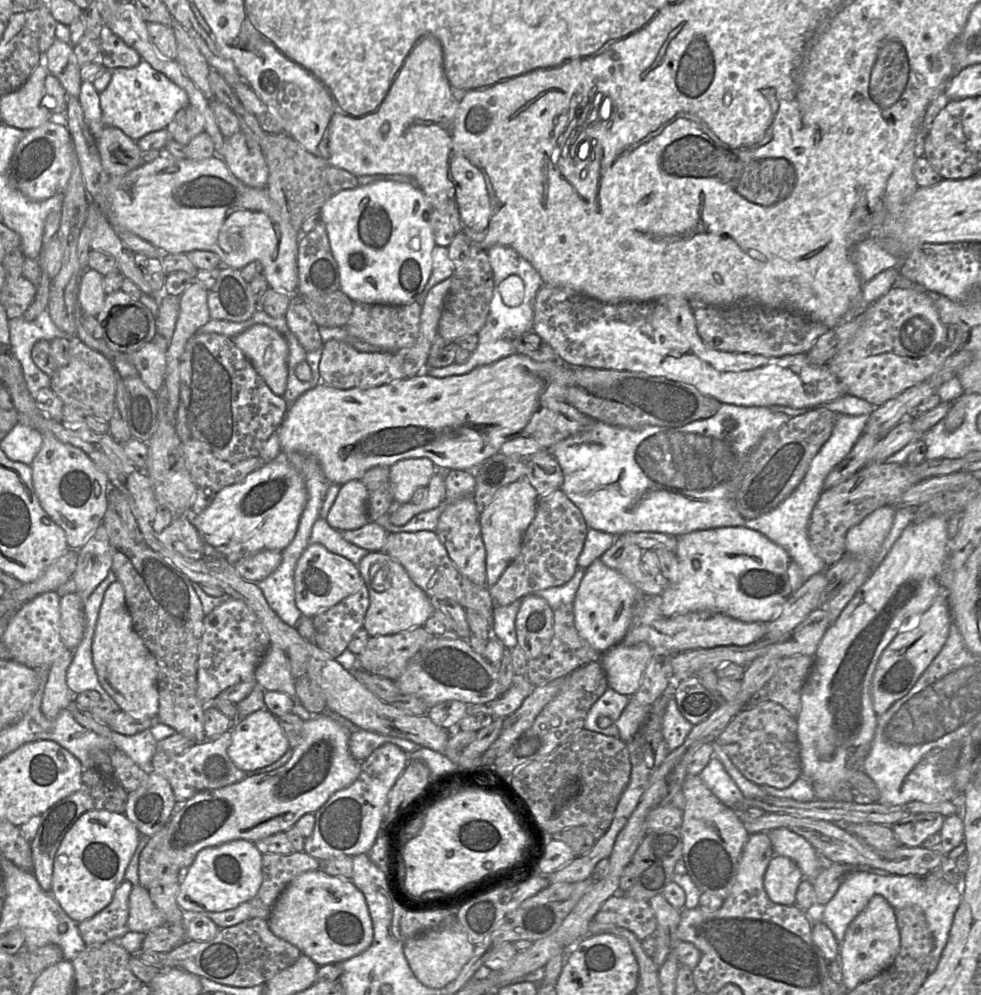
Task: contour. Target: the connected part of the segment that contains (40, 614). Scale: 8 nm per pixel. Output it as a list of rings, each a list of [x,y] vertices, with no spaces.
[[[56,591],[42,593],[25,602],[12,616],[1,641],[10,652],[11,660],[31,669],[49,669],[66,650],[60,636],[60,596]]]

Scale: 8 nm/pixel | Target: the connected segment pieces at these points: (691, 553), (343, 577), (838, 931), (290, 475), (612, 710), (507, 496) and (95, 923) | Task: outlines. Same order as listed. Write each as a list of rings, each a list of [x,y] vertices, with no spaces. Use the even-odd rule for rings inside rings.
[[[745,527],[698,530],[677,536],[675,555],[680,581],[668,583],[661,593],[661,611],[666,617],[695,611],[714,611],[742,622],[768,623],[778,617],[787,599],[805,582],[798,565],[781,546],[760,532]]]
[[[311,543],[306,547],[295,567],[295,604],[302,615],[313,617],[356,593],[363,585],[357,565],[340,555],[331,553],[321,544]]]
[[[949,864],[939,869],[944,871],[944,875],[938,872],[930,872],[925,876],[915,875],[881,875],[873,871],[853,871],[850,872],[833,898],[823,907],[815,910],[810,916],[812,923],[822,922],[828,926],[836,940],[841,943],[845,937],[849,924],[867,906],[874,895],[883,896],[887,902],[895,909],[907,906],[919,906],[925,915],[928,926],[934,937],[934,948],[929,956],[928,972],[933,973],[938,966],[942,952],[946,946],[949,932],[952,926],[954,915],[960,905],[962,898],[961,875],[953,870]]]
[[[284,453],[260,469],[248,474],[243,480],[218,491],[211,505],[191,517],[205,550],[213,550],[232,565],[245,555],[261,550],[284,550],[293,540],[301,514],[307,502],[307,489],[298,471],[284,460]]]
[[[608,687],[604,694],[591,706],[585,719],[584,729],[619,738],[617,721],[628,703],[628,696],[619,694]],[[601,717],[610,719],[611,725],[601,728],[598,724],[598,719]]]
[[[525,478],[502,487],[494,495],[490,504],[480,512],[480,528],[486,550],[486,583],[493,586],[497,583],[504,570],[519,555],[525,531],[533,521],[540,495]]]
[[[124,879],[116,888],[108,906],[90,919],[77,924],[77,929],[86,946],[113,941],[130,931],[127,923],[132,888],[133,885]]]

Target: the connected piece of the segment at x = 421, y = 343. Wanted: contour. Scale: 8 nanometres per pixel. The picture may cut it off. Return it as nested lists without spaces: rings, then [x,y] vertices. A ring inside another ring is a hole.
[[[450,277],[436,284],[428,292],[422,304],[419,333],[411,346],[395,352],[362,352],[334,339],[323,343],[319,361],[321,383],[341,390],[367,389],[417,376],[419,372],[425,369],[430,348],[435,336],[438,334],[438,322],[451,283],[452,279]]]

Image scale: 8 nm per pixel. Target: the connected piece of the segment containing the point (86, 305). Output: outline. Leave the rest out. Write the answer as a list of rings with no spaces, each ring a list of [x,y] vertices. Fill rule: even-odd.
[[[86,269],[81,275],[78,306],[81,313],[97,316],[105,301],[103,278],[99,272]]]

